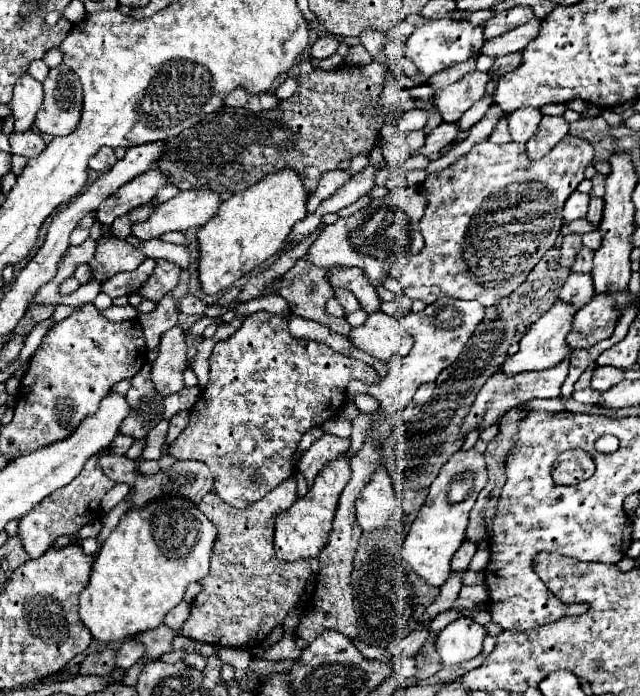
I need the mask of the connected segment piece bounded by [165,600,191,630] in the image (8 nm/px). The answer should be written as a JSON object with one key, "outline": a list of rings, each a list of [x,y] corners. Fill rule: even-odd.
{"outline":[[[183,600],[179,606],[175,606],[175,608],[165,616],[165,624],[167,624],[171,630],[173,630],[173,628],[175,628],[175,630],[181,628],[183,622],[187,620],[187,616],[189,616],[189,608],[191,608],[189,602]]]}

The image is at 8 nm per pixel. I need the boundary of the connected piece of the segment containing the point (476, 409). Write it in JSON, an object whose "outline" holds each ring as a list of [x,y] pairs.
{"outline":[[[567,350],[567,358],[563,358],[563,362],[559,366],[553,366],[551,370],[541,370],[541,372],[523,372],[523,374],[515,374],[515,376],[507,376],[501,372],[501,368],[497,372],[493,372],[489,376],[489,380],[483,384],[483,388],[477,392],[475,402],[471,404],[467,416],[463,418],[463,426],[461,432],[467,434],[471,430],[479,430],[483,432],[485,428],[499,424],[503,414],[507,414],[507,410],[511,410],[513,406],[519,406],[531,398],[557,398],[561,392],[561,384],[567,378],[569,372],[569,358],[571,358],[573,350]]]}

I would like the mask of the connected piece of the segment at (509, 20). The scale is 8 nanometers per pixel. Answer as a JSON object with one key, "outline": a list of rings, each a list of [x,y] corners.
{"outline":[[[515,6],[515,8],[503,10],[503,12],[495,12],[495,16],[489,22],[485,22],[483,34],[487,40],[491,40],[495,36],[501,36],[501,34],[513,30],[515,26],[521,26],[521,24],[533,20],[533,18],[535,18],[535,14],[533,14],[531,6]]]}

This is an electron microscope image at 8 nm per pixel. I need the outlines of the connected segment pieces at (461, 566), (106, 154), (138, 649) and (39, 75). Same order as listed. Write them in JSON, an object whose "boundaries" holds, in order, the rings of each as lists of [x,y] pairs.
{"boundaries":[[[[465,540],[463,546],[459,546],[459,550],[455,552],[455,558],[453,558],[453,562],[451,562],[451,570],[461,570],[461,572],[465,572],[475,552],[477,552],[477,546],[475,546],[471,540]]],[[[103,146],[97,154],[91,158],[89,168],[99,170],[99,172],[107,172],[107,170],[111,170],[111,166],[113,166],[115,162],[117,162],[117,156],[115,156],[113,149],[108,146]]],[[[127,640],[123,642],[123,646],[119,648],[119,654],[117,654],[117,666],[127,670],[129,666],[133,666],[141,656],[145,654],[143,650],[143,644],[139,640]]],[[[35,60],[35,62],[31,62],[29,64],[29,70],[27,70],[35,80],[39,80],[39,82],[43,82],[45,78],[47,78],[47,74],[49,74],[49,68],[47,68],[47,64],[43,62],[43,60]]]]}

